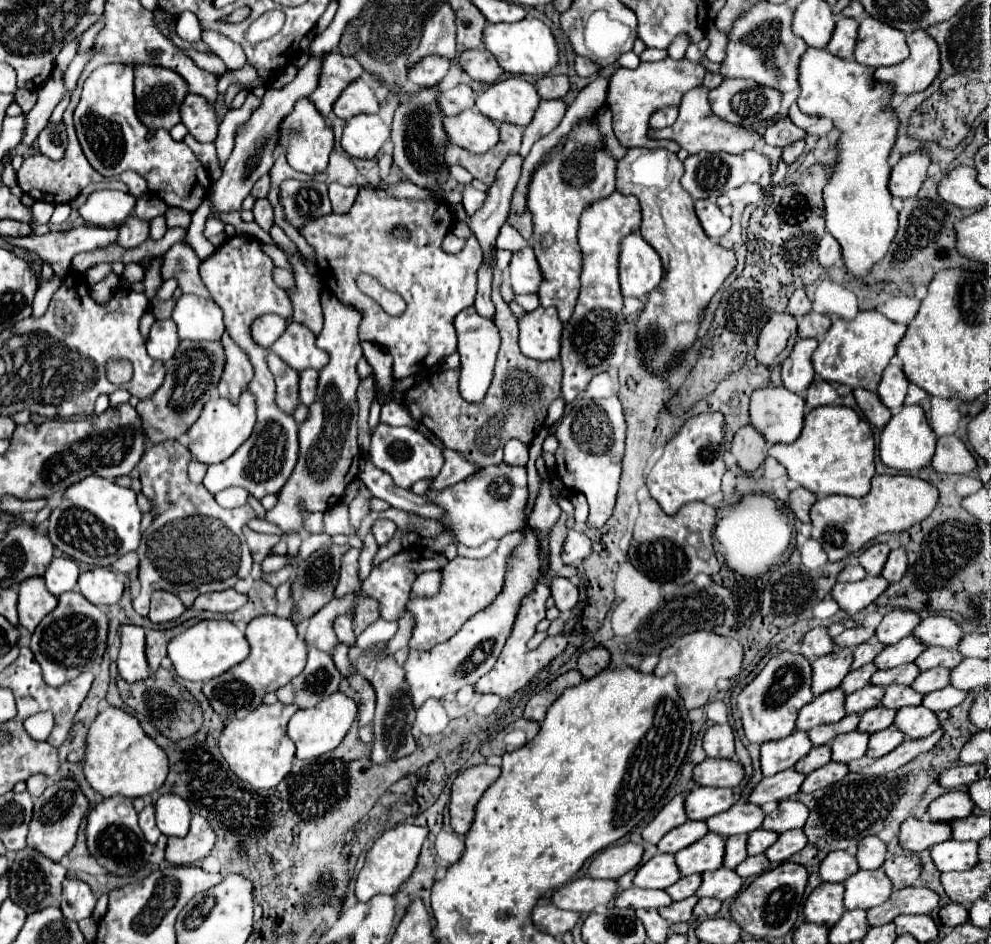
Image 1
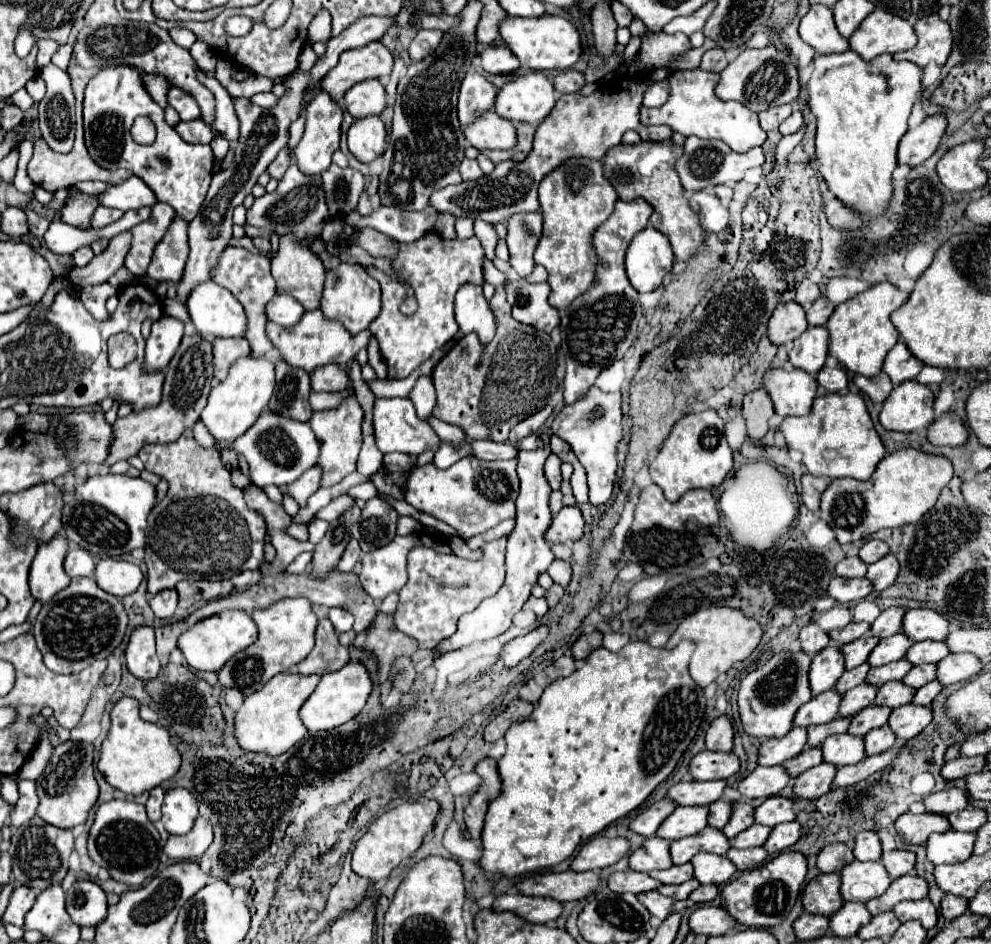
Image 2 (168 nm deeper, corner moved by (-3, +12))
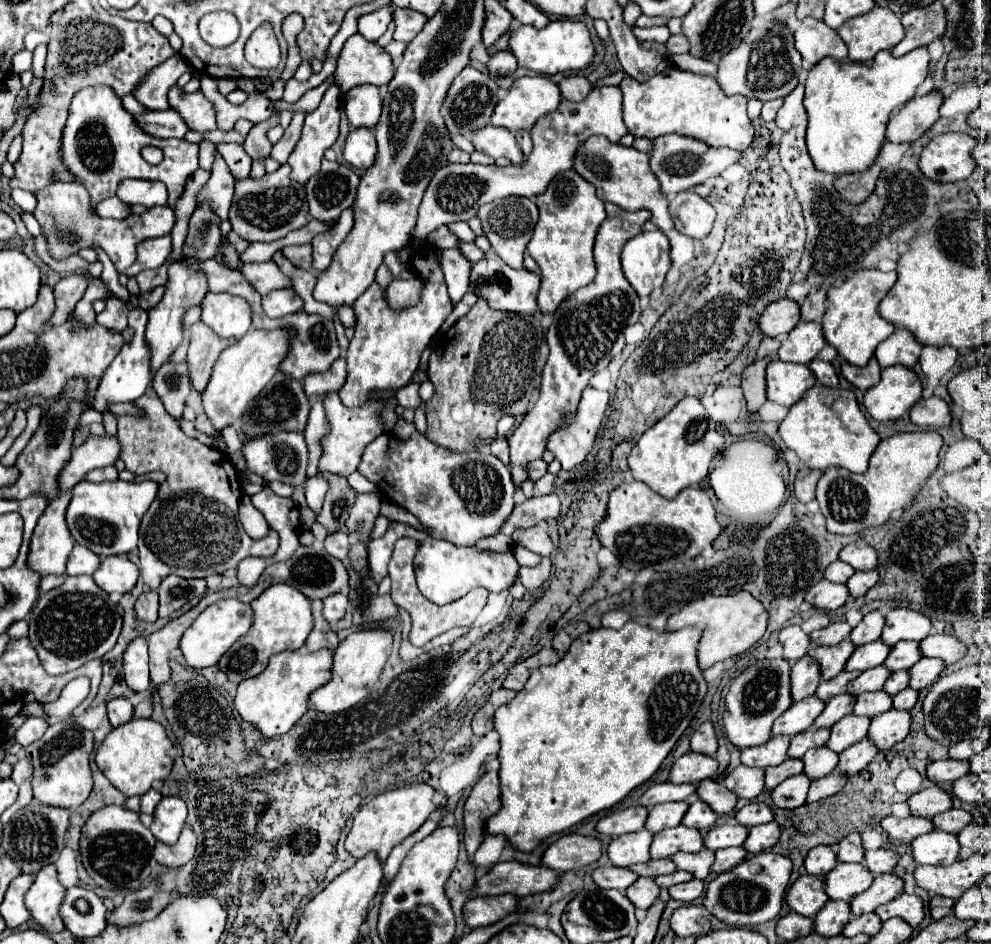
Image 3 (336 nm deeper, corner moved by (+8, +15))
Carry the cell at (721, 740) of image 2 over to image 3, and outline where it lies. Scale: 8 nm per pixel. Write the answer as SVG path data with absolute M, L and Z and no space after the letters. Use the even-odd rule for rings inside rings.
M705 722L695 730L691 736L691 750L705 756L713 756L717 752L717 738L711 722Z

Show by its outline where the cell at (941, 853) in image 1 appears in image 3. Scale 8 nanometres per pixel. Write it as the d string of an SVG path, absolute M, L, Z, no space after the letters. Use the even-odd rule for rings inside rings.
M939 830L919 836L915 842L911 842L911 848L917 864L931 864L931 866L949 866L957 860L959 854L957 836Z

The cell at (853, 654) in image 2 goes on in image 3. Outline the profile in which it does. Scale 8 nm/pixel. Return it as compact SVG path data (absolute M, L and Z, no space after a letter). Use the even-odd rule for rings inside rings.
M843 640L837 646L827 646L827 648L813 646L809 650L809 656L813 660L817 660L819 670L821 670L821 678L831 680L845 668L845 662L853 654L853 650L855 650L855 646L851 644L851 640Z

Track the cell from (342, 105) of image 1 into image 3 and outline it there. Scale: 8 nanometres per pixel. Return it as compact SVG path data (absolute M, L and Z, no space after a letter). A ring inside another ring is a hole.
M375 86L351 88L345 94L345 114L353 128L373 128L381 116L381 96Z

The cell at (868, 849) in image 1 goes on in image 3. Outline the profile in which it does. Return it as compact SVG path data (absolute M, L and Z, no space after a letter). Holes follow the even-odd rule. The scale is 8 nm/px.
M849 834L839 842L839 852L837 858L841 862L863 862L863 846L861 846L861 836L859 834Z

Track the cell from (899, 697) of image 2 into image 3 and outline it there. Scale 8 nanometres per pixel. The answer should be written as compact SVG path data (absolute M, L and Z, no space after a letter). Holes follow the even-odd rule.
M883 690L879 692L865 692L863 696L857 696L857 702L855 702L855 710L853 714L855 716L867 716L867 718L873 718L881 712L887 712L891 708L891 696L887 696Z

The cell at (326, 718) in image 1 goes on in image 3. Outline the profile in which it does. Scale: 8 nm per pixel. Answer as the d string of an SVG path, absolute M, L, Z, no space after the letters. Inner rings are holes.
M369 628L369 630L355 630L349 634L335 650L335 668L333 678L319 690L311 694L311 708L327 714L343 712L355 706L359 700L369 696L369 692L379 682L379 674L389 656L389 648L393 644L393 632L385 628Z

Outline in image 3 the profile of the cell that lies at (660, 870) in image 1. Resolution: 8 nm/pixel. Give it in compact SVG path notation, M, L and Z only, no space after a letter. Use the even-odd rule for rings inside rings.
M647 830L623 834L615 840L611 840L607 848L607 856L613 866L631 866L639 862L647 862L649 856L649 846L651 846L653 834Z

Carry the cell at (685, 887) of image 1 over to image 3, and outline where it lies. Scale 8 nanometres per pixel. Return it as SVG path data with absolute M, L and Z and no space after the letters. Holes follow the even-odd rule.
M663 858L663 860L649 860L645 864L633 864L633 866L629 866L629 870L633 870L635 874L637 872L667 872L667 874L671 874L677 870L677 866L673 864L673 860Z

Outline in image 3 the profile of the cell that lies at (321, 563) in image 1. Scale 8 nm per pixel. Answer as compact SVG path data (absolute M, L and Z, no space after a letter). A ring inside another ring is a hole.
M319 472L317 476L325 478L329 482L329 490L325 494L325 504L317 520L333 530L341 530L343 520L347 520L351 506L355 504L355 490L349 486L349 482L343 476L335 476L331 472Z

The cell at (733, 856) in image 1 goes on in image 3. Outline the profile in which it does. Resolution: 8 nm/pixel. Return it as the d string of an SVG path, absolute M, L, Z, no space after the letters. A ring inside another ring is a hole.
M711 778L699 782L695 794L697 794L703 802L707 802L707 804L709 804L717 814L721 814L721 816L723 816L723 814L729 814L729 812L735 808L735 804L737 804L737 796L735 796L731 790L727 790L721 782L711 780Z

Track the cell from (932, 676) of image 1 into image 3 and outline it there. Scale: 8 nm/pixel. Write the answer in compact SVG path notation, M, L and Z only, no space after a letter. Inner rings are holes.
M903 670L903 672L893 672L893 674L889 676L889 680L885 682L883 692L887 692L889 696L895 696L897 692L901 692L901 690L907 688L907 686L909 686L909 672L907 672L907 670Z

